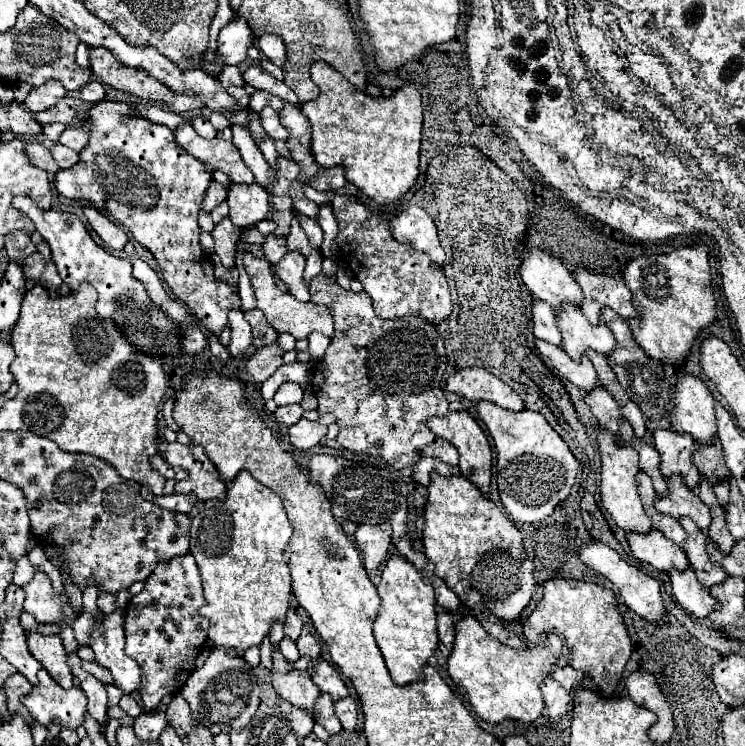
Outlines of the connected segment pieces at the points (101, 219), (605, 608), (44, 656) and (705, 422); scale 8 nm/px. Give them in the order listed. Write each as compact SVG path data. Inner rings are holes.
M90 205L84 207L84 215L90 223L90 227L98 233L98 237L106 243L106 247L114 249L114 251L122 251L124 245L128 243L128 235L118 227L114 225L108 217L104 217L102 213L98 213L96 209L92 209Z
M550 579L544 583L544 597L524 623L524 637L538 643L544 633L558 633L570 649L570 665L594 679L600 692L612 695L620 681L632 645L622 615L616 609L614 593L602 585L576 579Z
M32 633L32 635L28 635L26 643L28 643L30 653L42 663L42 667L52 675L52 679L58 685L62 685L64 689L70 689L74 685L72 673L66 665L66 649L58 635Z
M692 375L680 377L674 393L674 403L674 431L692 435L700 445L708 445L716 439L716 401L704 381Z

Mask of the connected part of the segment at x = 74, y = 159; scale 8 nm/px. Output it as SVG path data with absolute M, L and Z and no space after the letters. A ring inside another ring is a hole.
M56 143L50 151L52 151L52 157L56 159L56 163L60 165L60 169L70 169L72 165L78 163L78 157L80 157L78 151L72 151L68 147L62 147L60 143Z

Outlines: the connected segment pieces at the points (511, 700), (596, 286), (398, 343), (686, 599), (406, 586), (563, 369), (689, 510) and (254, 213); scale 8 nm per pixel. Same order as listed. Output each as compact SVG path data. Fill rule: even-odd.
M464 617L456 623L454 649L448 657L448 675L456 683L458 691L464 693L466 701L470 701L480 719L490 723L500 723L504 719L532 723L544 709L540 683L550 677L560 655L562 641L556 635L536 647L516 651L488 635L474 617Z
M576 269L574 279L584 291L584 301L582 301L582 313L592 325L604 323L602 319L602 309L610 307L624 319L632 319L638 315L638 311L632 305L630 289L626 287L624 279L616 279L610 275L598 275L592 271Z
M318 273L310 281L310 295L312 303L326 305L334 317L334 337L326 349L326 357L314 365L312 389L318 399L318 413L330 411L338 419L336 423L340 427L340 433L336 441L344 449L384 457L404 477L412 477L414 465L424 457L438 457L448 465L458 465L458 449L446 439L436 437L426 425L428 417L440 417L448 413L448 401L442 389L446 351L438 327L420 321L420 317L404 317L392 321L378 319L374 317L372 301L366 291L346 291L336 283L334 277L328 277L324 273Z
M692 569L672 571L672 585L674 585L676 601L682 605L682 609L692 613L694 617L704 619L712 611L720 609L718 601L710 593L706 593L706 589L698 583Z
M392 553L382 571L378 595L382 599L382 605L374 621L374 637L384 655L386 667L398 685L418 681L422 677L422 667L438 647L434 589L432 585L424 583L422 571L406 561L406 557Z
M536 339L536 347L540 351L540 355L544 355L546 359L550 359L552 367L562 375L566 377L570 383L574 383L578 389L582 389L584 393L590 393L592 389L600 387L600 379L596 377L596 371L594 371L594 365L592 361L588 361L588 357L582 357L582 363L574 363L564 349L560 347L554 347L546 341L540 341Z
M674 475L668 479L668 489L670 493L666 497L660 497L656 501L656 509L664 515L670 515L674 519L680 517L690 517L698 525L698 529L708 531L710 527L710 511L708 507L700 501L700 497L686 487L680 475Z
M232 183L226 201L230 205L230 221L238 227L258 223L268 215L268 193L258 183Z

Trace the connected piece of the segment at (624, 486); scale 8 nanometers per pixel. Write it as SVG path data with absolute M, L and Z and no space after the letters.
M598 431L598 445L602 455L602 483L600 483L600 495L602 505L614 519L618 527L622 527L626 533L648 533L652 529L650 517L644 513L638 489L636 489L636 475L640 471L638 467L638 453L636 449L628 445L618 445L616 437L608 431Z

